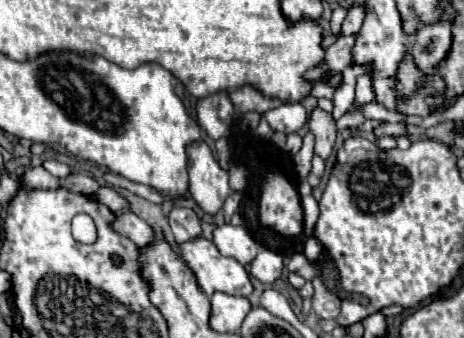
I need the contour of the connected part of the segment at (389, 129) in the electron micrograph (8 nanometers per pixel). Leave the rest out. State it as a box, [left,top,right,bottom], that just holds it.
[373,122,407,138]

